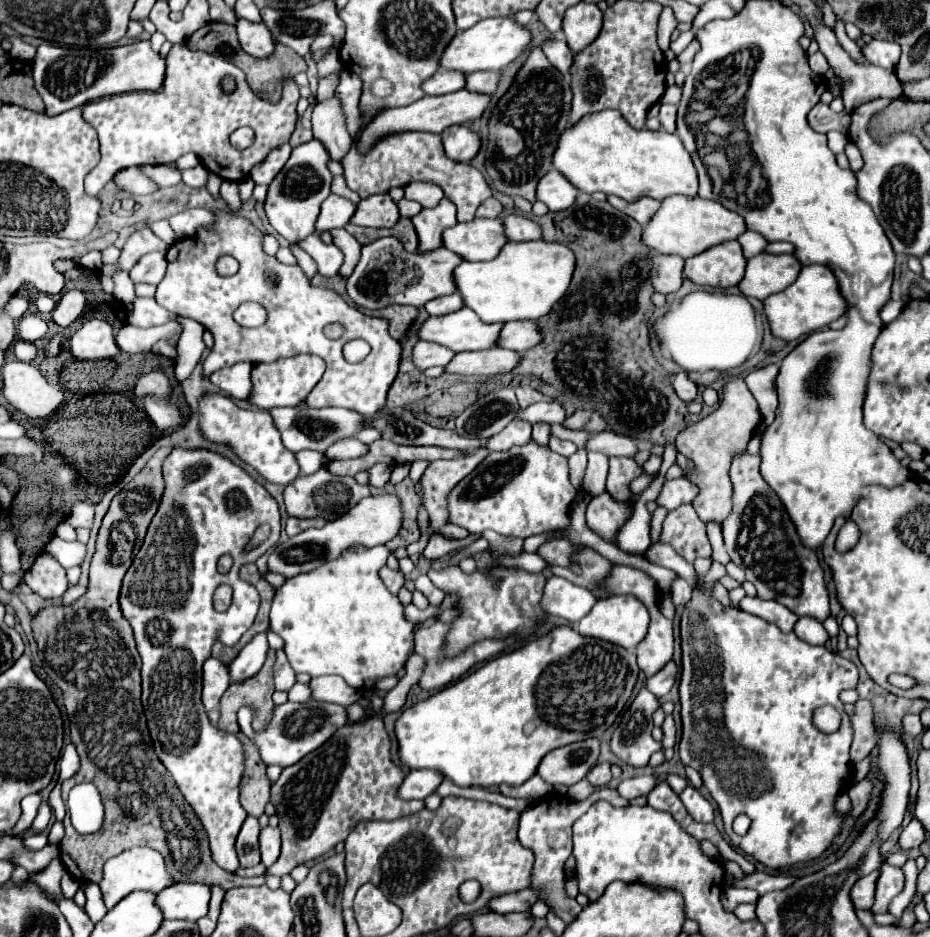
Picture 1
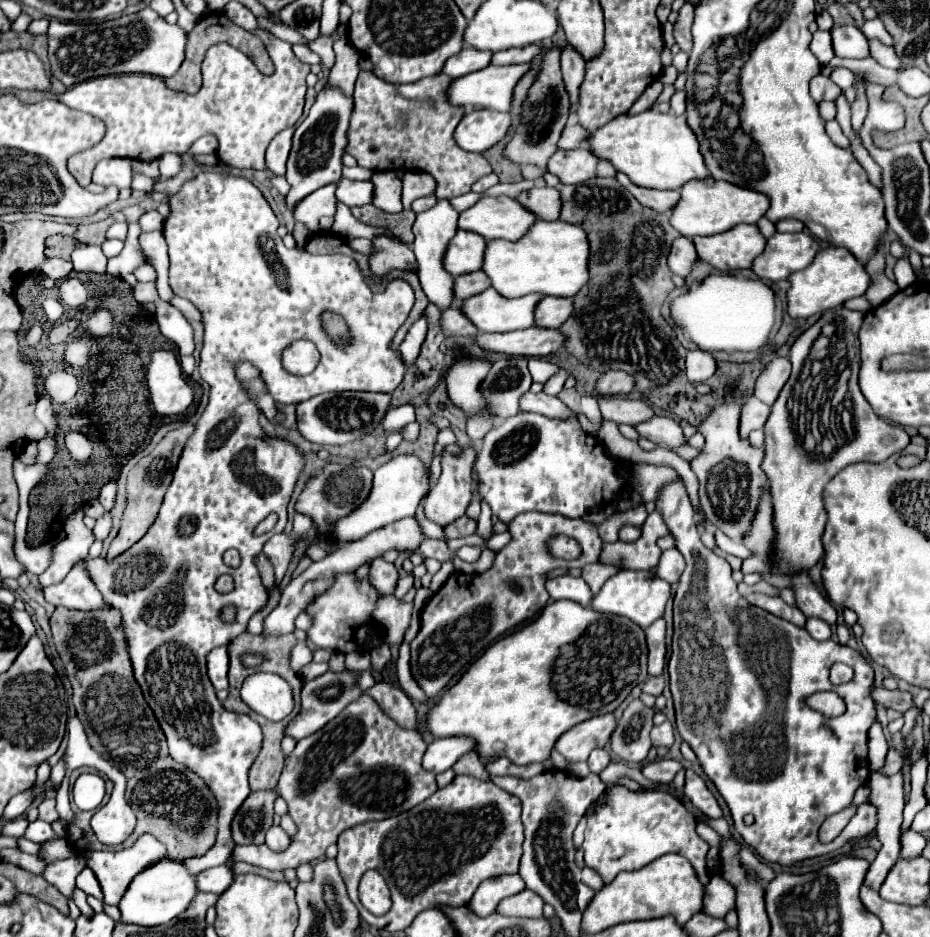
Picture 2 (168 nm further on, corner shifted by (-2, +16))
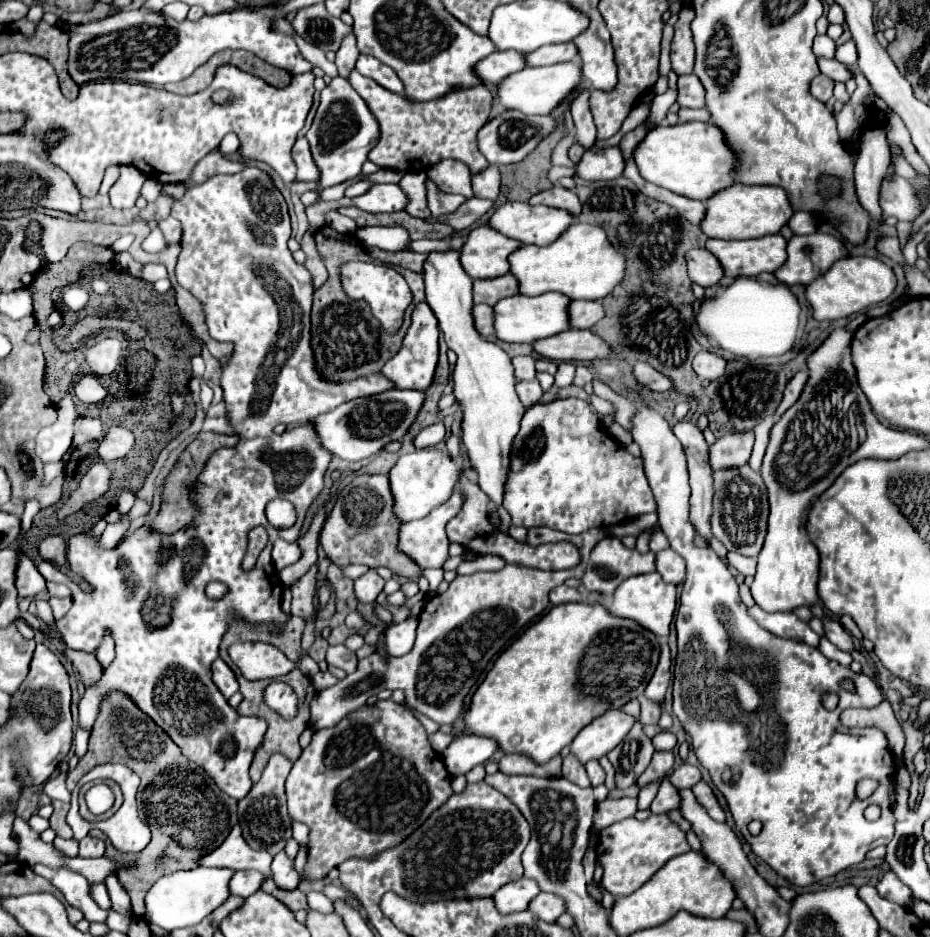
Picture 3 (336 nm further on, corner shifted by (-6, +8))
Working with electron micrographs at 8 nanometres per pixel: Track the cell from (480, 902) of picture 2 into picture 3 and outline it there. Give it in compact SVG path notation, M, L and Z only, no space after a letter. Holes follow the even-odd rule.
M520 878L516 882L510 882L506 884L504 888L500 888L492 900L496 904L496 910L500 914L512 914L512 912L522 912L528 908L530 900L534 896L540 894L540 888L534 880L528 880L528 878Z

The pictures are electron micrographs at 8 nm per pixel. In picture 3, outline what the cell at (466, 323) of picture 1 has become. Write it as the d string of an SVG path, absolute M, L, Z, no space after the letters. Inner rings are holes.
M546 292L540 296L510 296L510 298L502 298L496 306L494 306L494 330L498 340L502 342L534 342L546 336L554 336L558 332L568 330L568 314L566 314L566 306L568 306L568 298L564 294L558 292Z

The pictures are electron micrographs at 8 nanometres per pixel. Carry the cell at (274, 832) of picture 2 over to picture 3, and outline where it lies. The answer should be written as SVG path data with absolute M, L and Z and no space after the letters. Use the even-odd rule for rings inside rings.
M278 852L274 856L274 862L272 862L272 880L284 888L284 890L292 890L300 884L300 878L298 878L298 872L294 870L294 860L286 856L286 852Z

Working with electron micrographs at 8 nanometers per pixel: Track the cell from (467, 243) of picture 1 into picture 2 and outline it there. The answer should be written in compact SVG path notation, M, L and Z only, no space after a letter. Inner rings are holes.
M484 196L472 208L460 214L458 228L476 232L486 240L520 240L536 220L536 214L524 208L518 198Z

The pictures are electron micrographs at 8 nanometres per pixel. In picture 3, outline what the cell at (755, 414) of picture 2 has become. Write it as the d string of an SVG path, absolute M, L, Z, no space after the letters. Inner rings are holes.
M730 432L728 436L718 438L708 450L708 464L712 470L742 466L748 462L754 444L754 432Z

